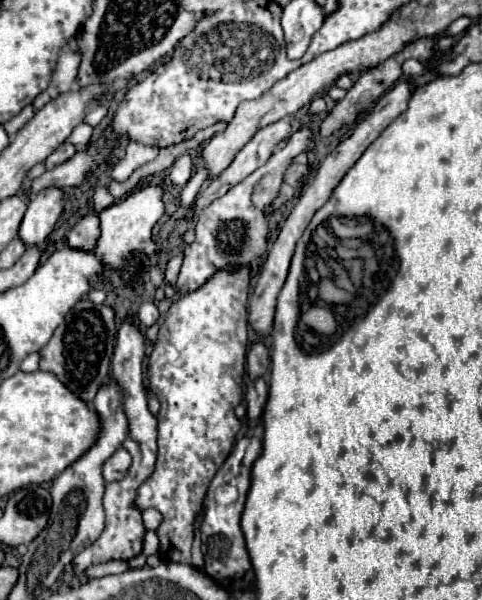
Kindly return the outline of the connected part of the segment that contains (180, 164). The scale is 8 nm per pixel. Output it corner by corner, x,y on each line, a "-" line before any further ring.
181,155
181,157
173,163
171,173
169,173
169,179
171,179
173,185
183,187
183,185
189,181
191,171
193,171
193,159
191,159
189,155

